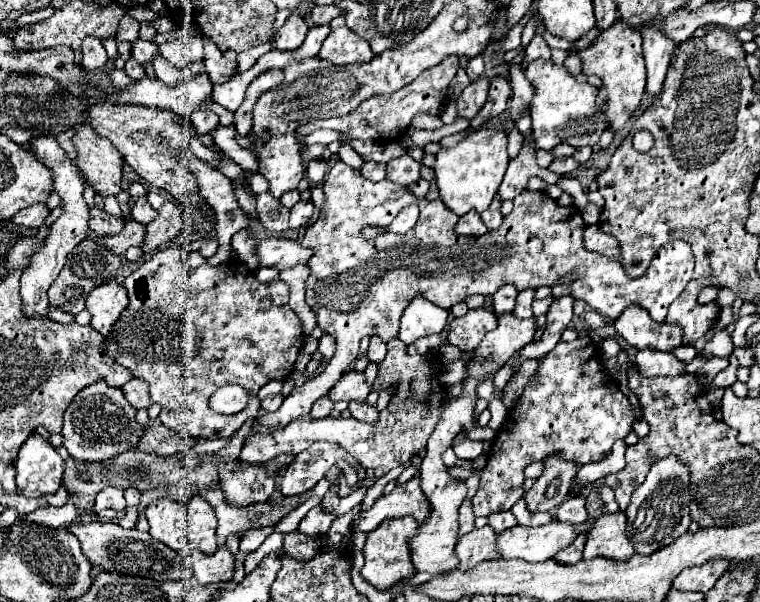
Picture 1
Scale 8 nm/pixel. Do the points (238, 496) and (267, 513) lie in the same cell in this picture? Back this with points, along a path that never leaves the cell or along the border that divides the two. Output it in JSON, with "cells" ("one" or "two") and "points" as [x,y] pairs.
{"cells":"two","points":[[220,486],[224,499],[235,508],[248,508],[249,506],[254,506],[255,504],[261,505],[261,503],[269,501]]}

